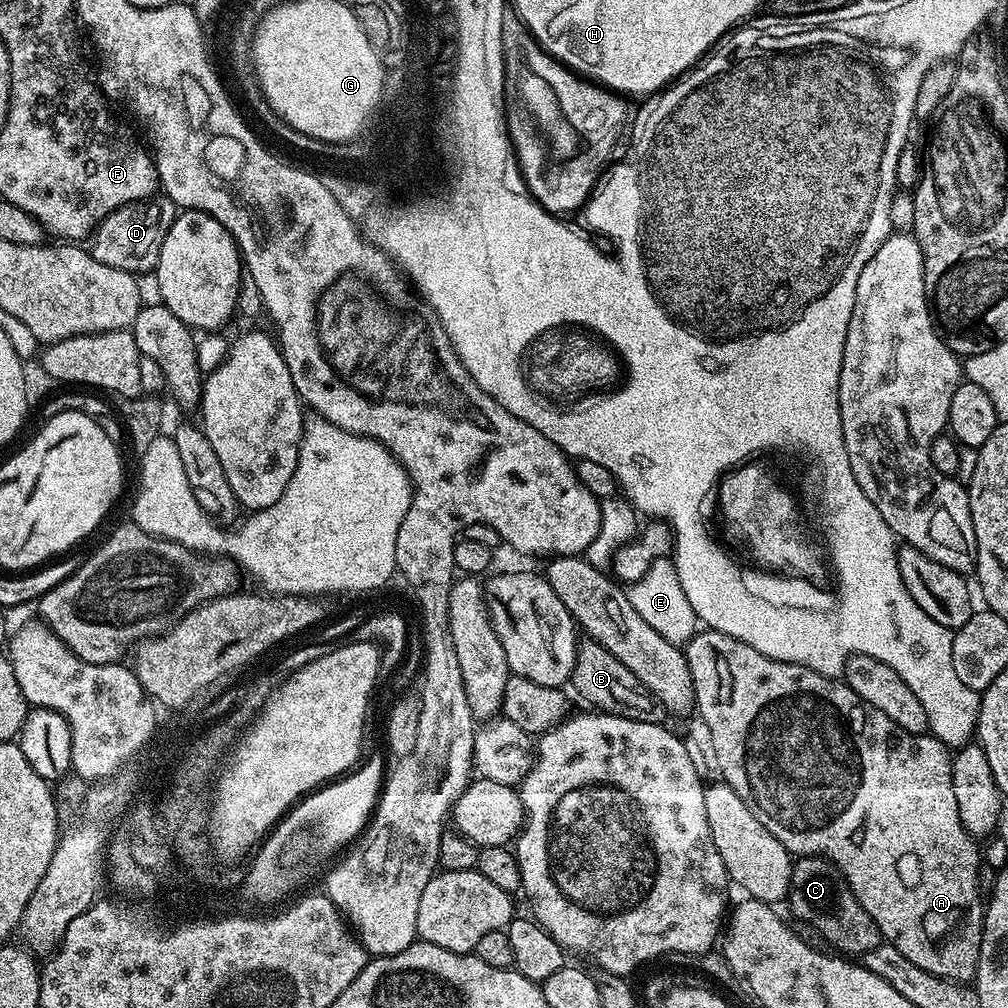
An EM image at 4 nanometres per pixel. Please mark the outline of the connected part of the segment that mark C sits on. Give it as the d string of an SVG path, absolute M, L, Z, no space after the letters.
M801 856L792 865L790 886L786 904L802 923L812 923L820 931L820 936L837 953L847 954L852 958L863 958L867 952L874 950L882 942L882 937L874 918L862 910L858 898L836 869L836 865L822 856Z

